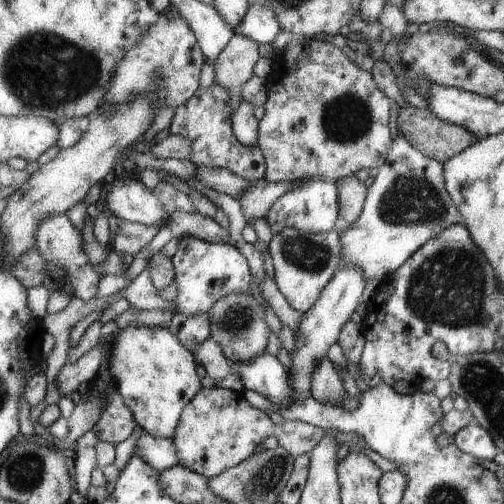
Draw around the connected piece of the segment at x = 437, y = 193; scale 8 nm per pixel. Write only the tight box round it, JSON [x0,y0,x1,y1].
[341,131,461,281]

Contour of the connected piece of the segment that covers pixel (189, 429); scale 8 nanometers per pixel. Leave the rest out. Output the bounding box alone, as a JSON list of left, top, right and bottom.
[173,386,326,479]

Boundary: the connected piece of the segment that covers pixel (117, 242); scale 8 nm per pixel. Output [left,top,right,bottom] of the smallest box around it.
[109,221,160,255]

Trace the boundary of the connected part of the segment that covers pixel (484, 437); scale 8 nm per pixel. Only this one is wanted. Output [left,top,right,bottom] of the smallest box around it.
[453,422,500,461]

